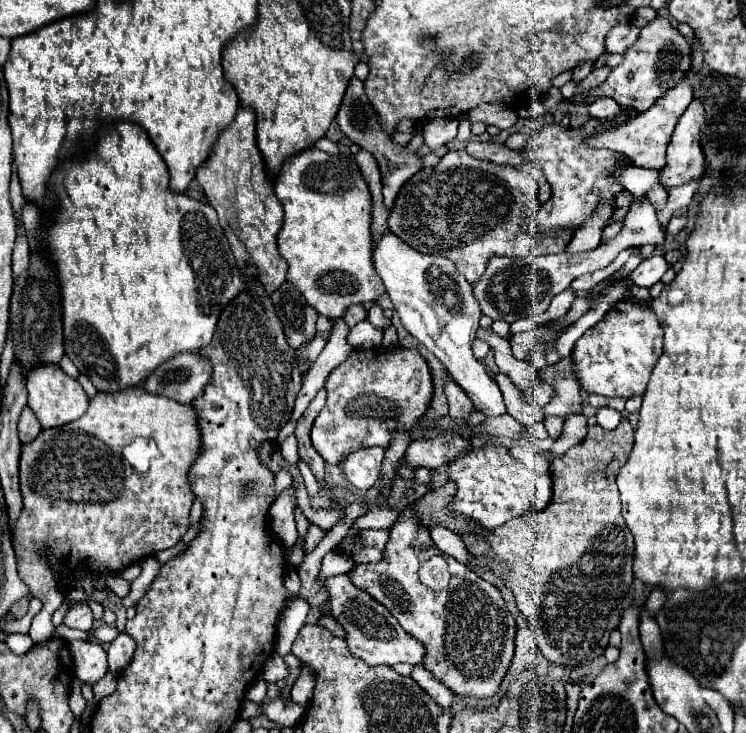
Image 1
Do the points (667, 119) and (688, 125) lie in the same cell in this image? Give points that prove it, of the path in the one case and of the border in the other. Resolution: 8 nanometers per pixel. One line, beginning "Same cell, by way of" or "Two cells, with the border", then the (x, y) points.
Two cells, with the border (659, 172), (665, 166), (666, 151), (673, 132), (685, 110), (687, 110), (689, 104), (694, 99)

